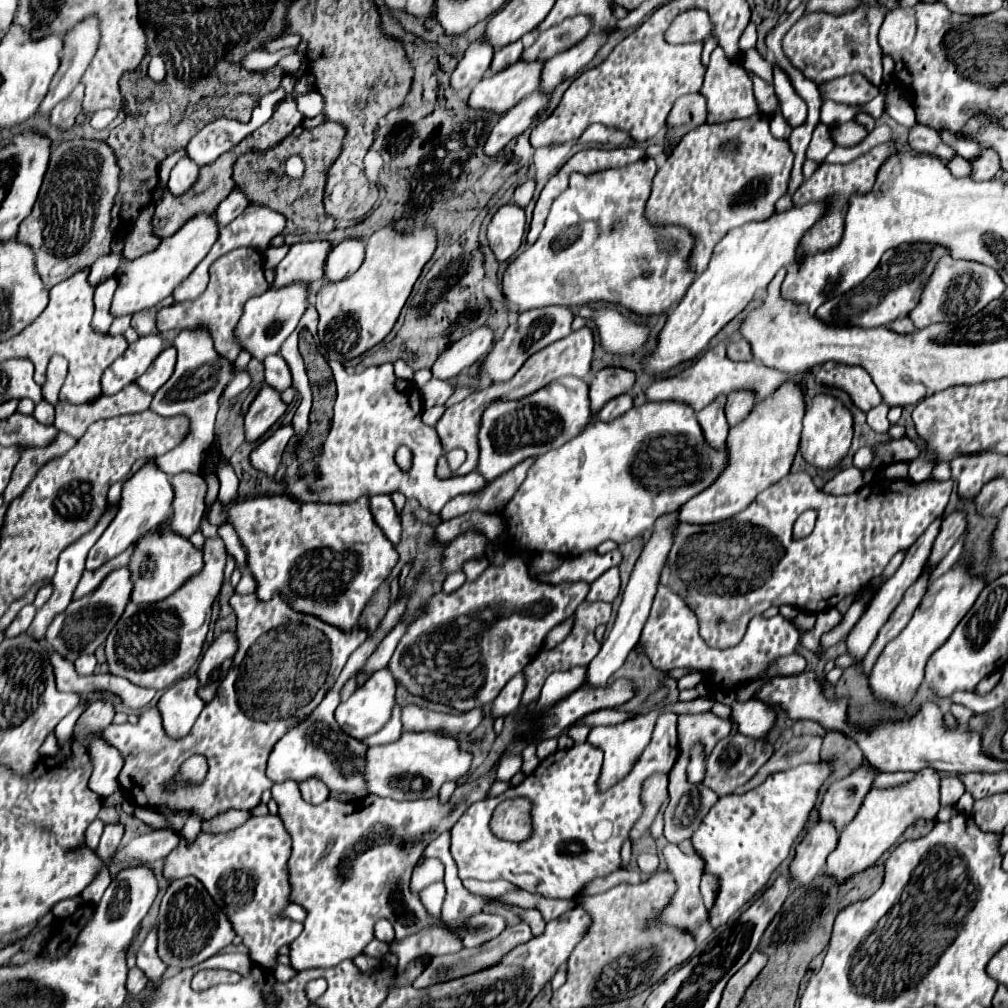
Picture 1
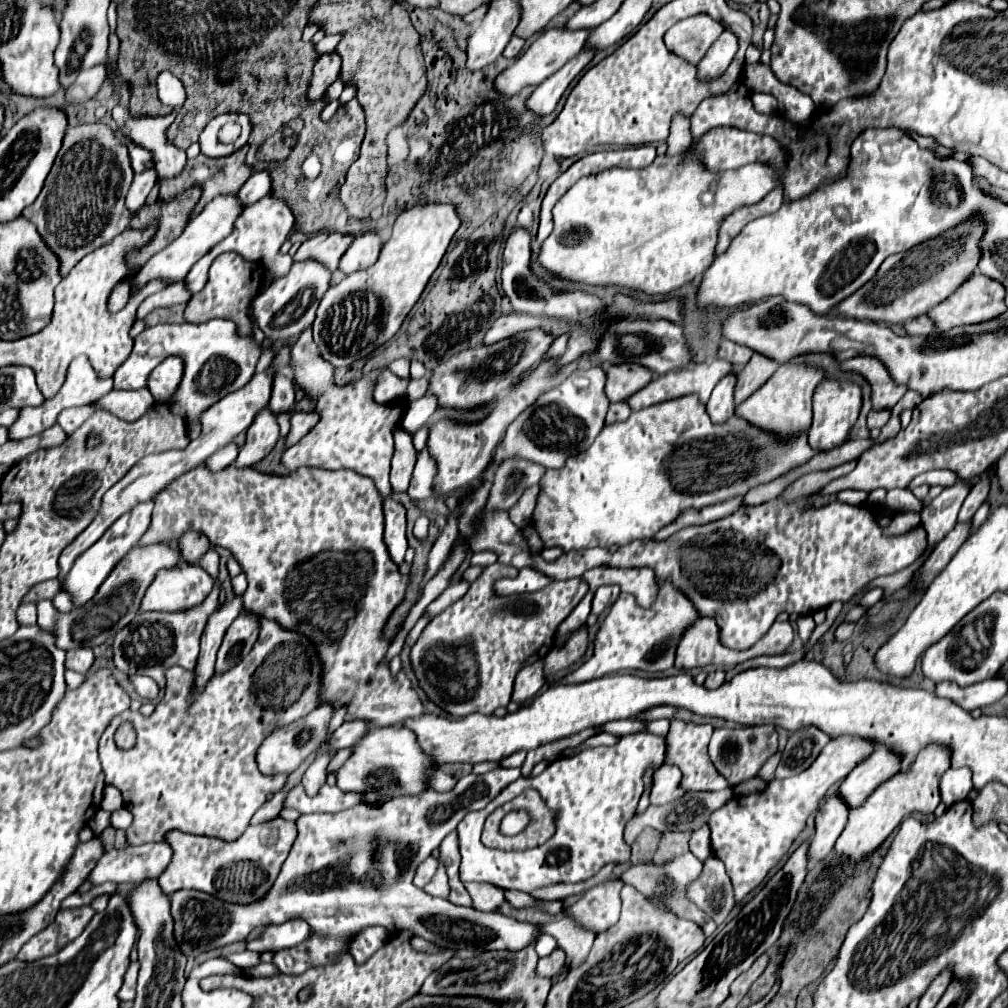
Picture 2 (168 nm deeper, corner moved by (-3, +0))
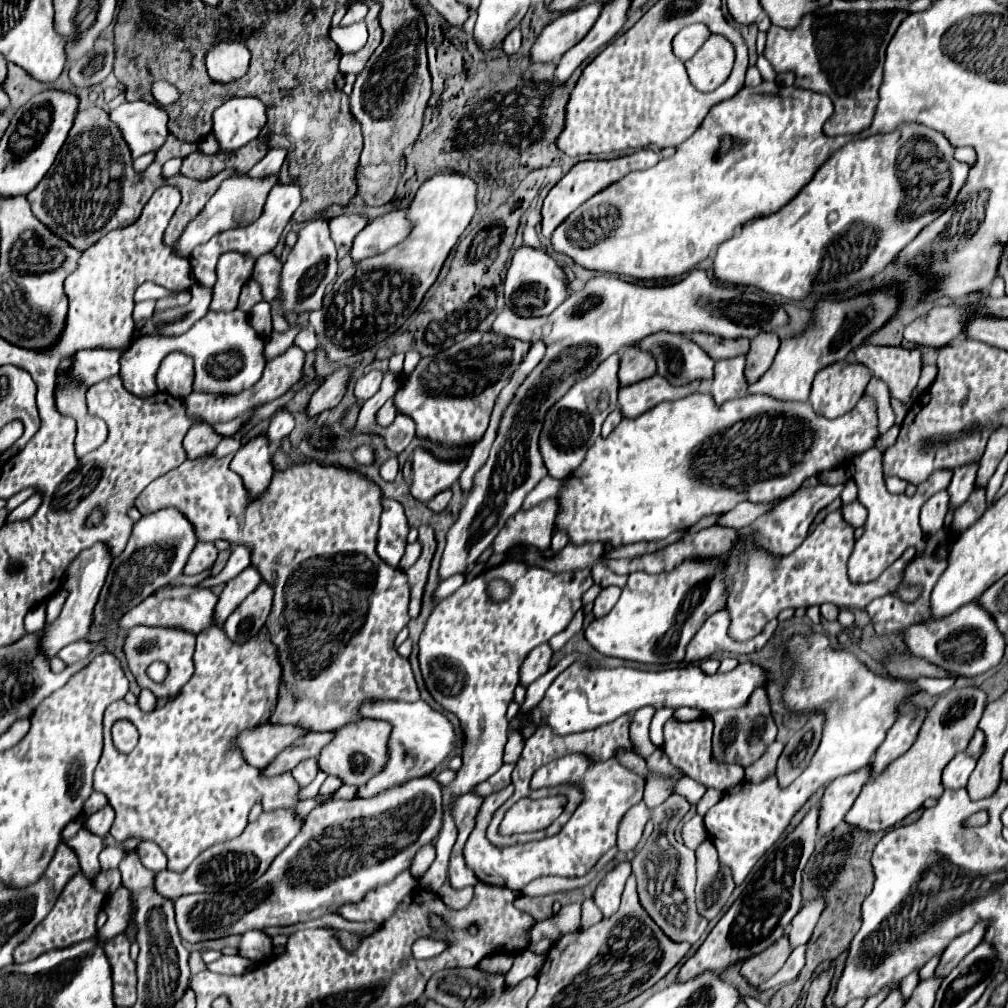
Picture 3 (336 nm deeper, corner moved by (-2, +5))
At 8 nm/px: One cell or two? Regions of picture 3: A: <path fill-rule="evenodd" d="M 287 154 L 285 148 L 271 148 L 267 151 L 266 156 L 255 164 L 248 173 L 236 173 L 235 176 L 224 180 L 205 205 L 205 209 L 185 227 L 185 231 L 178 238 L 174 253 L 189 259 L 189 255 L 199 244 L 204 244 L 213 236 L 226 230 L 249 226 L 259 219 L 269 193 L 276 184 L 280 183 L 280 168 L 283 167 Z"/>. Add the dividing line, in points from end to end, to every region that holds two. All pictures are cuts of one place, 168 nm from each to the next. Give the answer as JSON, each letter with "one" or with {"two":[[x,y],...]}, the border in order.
{"A":{"two":[[279,173],[276,172],[263,177],[247,175]]}}

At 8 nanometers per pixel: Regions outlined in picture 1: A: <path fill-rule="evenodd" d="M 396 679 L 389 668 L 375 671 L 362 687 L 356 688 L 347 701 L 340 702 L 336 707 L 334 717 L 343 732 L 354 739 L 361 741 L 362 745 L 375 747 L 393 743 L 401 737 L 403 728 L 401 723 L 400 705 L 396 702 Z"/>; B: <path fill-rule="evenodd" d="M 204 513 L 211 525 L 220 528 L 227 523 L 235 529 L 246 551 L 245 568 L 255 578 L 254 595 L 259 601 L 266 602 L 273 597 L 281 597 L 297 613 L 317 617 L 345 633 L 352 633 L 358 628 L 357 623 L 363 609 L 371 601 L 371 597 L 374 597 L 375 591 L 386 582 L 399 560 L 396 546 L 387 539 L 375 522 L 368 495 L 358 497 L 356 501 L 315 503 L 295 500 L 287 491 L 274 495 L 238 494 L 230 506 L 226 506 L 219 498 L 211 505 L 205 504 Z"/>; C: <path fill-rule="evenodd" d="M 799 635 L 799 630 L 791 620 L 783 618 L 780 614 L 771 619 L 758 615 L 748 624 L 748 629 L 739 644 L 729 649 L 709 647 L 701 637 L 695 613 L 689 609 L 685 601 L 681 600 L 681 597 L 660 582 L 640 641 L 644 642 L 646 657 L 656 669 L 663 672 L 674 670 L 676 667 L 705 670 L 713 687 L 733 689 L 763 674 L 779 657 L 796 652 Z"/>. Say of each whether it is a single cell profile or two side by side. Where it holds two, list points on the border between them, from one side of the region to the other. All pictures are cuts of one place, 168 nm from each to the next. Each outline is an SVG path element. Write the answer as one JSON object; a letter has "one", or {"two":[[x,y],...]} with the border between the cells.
{"A":{"two":[[397,703],[392,707],[391,715],[381,728],[360,740]]},"B":"one","C":"one"}

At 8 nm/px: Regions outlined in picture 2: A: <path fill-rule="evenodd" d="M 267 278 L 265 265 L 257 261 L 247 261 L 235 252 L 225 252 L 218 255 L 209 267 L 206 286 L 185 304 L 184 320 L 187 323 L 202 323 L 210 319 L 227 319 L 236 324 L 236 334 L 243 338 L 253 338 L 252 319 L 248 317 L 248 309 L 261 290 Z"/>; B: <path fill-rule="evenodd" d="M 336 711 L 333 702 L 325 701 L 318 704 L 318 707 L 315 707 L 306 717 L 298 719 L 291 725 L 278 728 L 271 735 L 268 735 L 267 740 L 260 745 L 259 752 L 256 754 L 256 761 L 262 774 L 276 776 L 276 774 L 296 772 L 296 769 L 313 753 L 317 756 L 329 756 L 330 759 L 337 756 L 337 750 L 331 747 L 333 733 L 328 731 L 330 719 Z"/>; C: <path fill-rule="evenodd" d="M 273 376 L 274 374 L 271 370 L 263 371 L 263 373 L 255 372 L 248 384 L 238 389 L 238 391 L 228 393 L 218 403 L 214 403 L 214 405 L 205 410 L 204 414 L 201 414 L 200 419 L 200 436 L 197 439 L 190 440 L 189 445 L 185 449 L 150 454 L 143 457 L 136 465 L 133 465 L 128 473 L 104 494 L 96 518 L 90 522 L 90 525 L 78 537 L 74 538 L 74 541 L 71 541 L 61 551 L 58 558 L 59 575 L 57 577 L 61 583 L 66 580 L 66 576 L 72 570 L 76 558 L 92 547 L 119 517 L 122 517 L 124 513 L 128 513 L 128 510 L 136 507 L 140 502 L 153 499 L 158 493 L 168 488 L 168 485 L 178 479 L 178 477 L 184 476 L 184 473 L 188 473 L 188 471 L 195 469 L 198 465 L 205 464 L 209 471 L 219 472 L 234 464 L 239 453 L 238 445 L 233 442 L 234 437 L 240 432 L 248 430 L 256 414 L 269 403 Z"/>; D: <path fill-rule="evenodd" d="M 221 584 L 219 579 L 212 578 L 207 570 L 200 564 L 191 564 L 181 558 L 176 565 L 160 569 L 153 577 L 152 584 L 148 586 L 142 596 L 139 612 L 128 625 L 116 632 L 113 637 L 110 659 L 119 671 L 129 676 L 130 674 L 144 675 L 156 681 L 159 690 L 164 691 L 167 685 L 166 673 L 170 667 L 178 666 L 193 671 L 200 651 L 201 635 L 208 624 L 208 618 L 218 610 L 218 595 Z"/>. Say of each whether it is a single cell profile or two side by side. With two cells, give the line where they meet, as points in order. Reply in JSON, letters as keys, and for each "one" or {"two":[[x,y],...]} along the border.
{"A":"one","B":"one","C":{"two":[[232,441],[218,448],[205,463]]},"D":{"two":[[215,578],[210,591],[194,606],[173,611],[139,610]]}}

